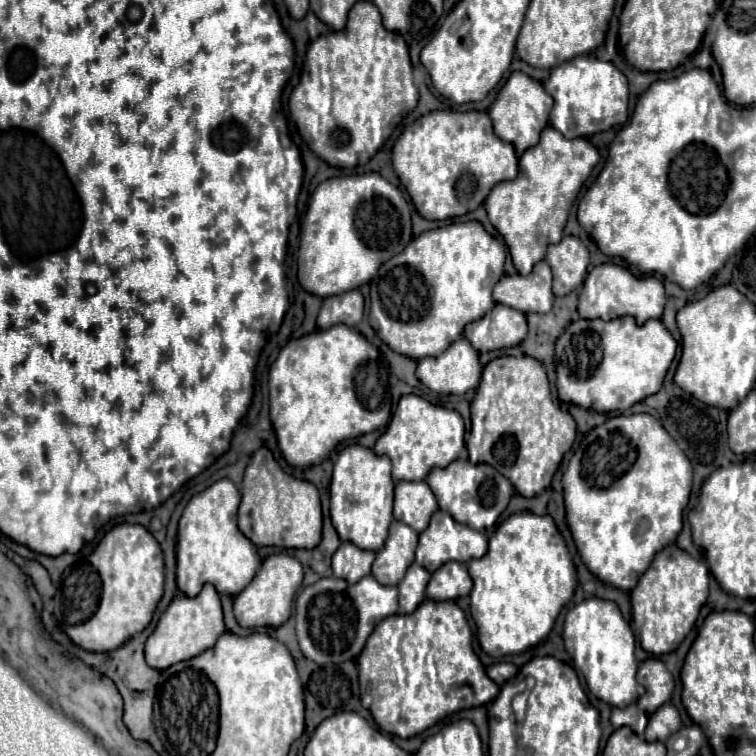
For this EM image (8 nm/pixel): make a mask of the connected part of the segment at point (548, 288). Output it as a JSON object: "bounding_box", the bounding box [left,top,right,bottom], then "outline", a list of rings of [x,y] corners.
{"bounding_box":[494,261,554,313],"outline":[[[546,261],[534,265],[530,275],[504,275],[494,291],[494,301],[522,313],[548,313],[554,303],[552,271]]]}

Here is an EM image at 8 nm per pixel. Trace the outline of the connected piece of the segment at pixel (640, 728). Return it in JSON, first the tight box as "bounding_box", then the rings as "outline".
{"bounding_box":[610,705,648,735],"outline":[[[628,705],[626,709],[612,709],[612,719],[610,719],[616,729],[628,726],[638,735],[644,733],[648,720],[648,715],[636,705]]]}

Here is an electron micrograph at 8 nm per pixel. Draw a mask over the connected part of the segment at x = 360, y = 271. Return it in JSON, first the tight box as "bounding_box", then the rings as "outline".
{"bounding_box":[298,173,410,297],"outline":[[[380,173],[326,179],[310,197],[300,233],[298,281],[318,297],[330,297],[368,283],[390,257],[410,243],[410,203]]]}

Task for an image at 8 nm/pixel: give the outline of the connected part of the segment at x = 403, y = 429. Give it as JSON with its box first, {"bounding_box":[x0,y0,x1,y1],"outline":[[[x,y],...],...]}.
{"bounding_box":[374,395,464,481],"outline":[[[404,395],[388,423],[388,429],[376,441],[374,453],[392,459],[394,481],[424,481],[430,469],[450,465],[450,461],[458,459],[464,449],[464,433],[464,421],[458,411],[432,405],[418,395]]]}

